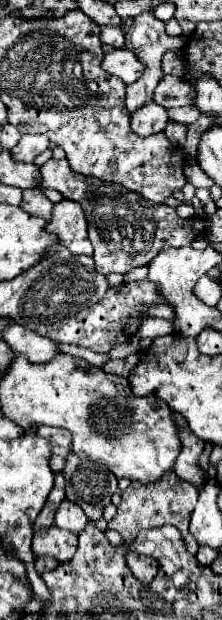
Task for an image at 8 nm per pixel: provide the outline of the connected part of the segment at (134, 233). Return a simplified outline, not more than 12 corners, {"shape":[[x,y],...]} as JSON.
{"shape":[[39,166],[41,190],[81,204],[101,274],[127,274],[205,220],[75,174]]}

